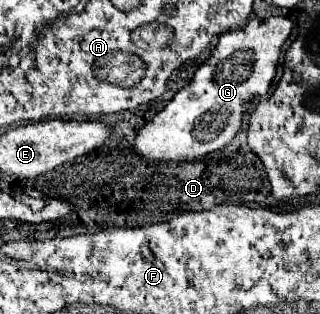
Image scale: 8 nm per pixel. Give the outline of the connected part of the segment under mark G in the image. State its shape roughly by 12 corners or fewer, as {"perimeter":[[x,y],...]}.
{"perimeter":[[293,23],[219,37],[145,127],[147,161],[223,149],[269,93]]}

